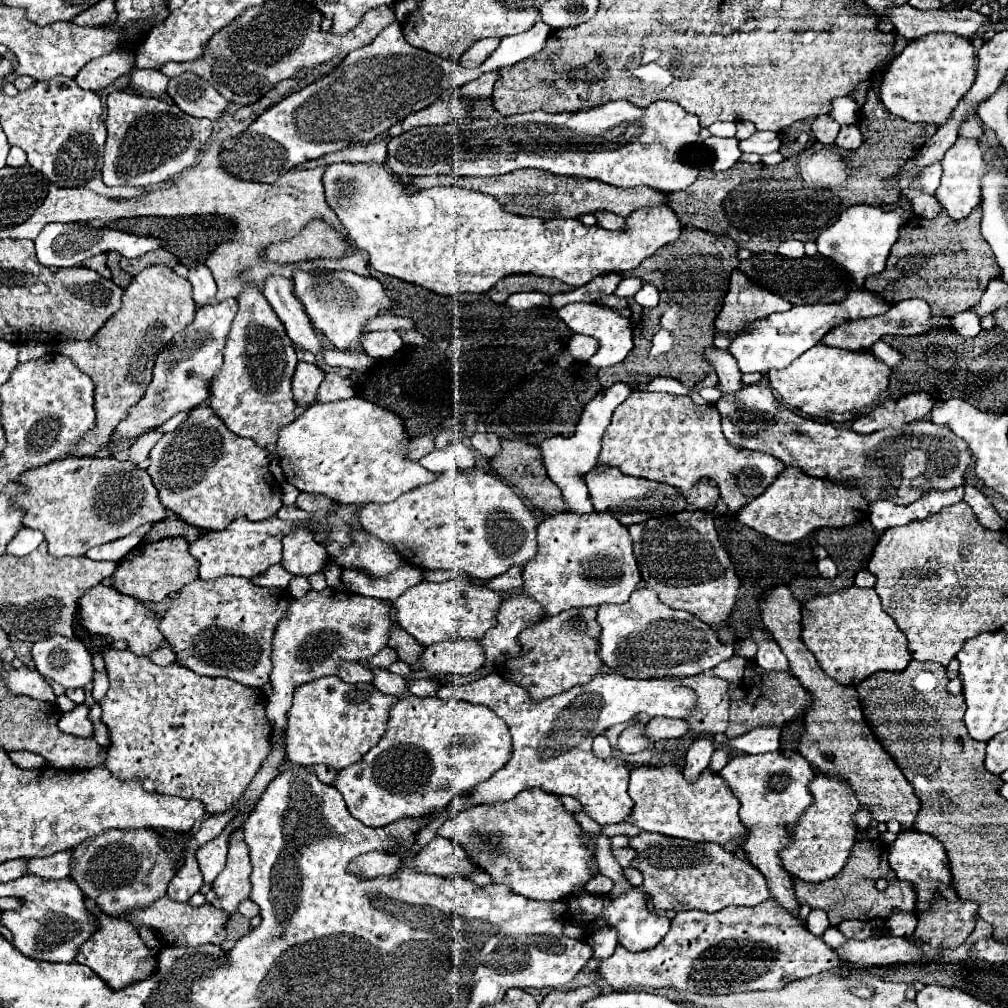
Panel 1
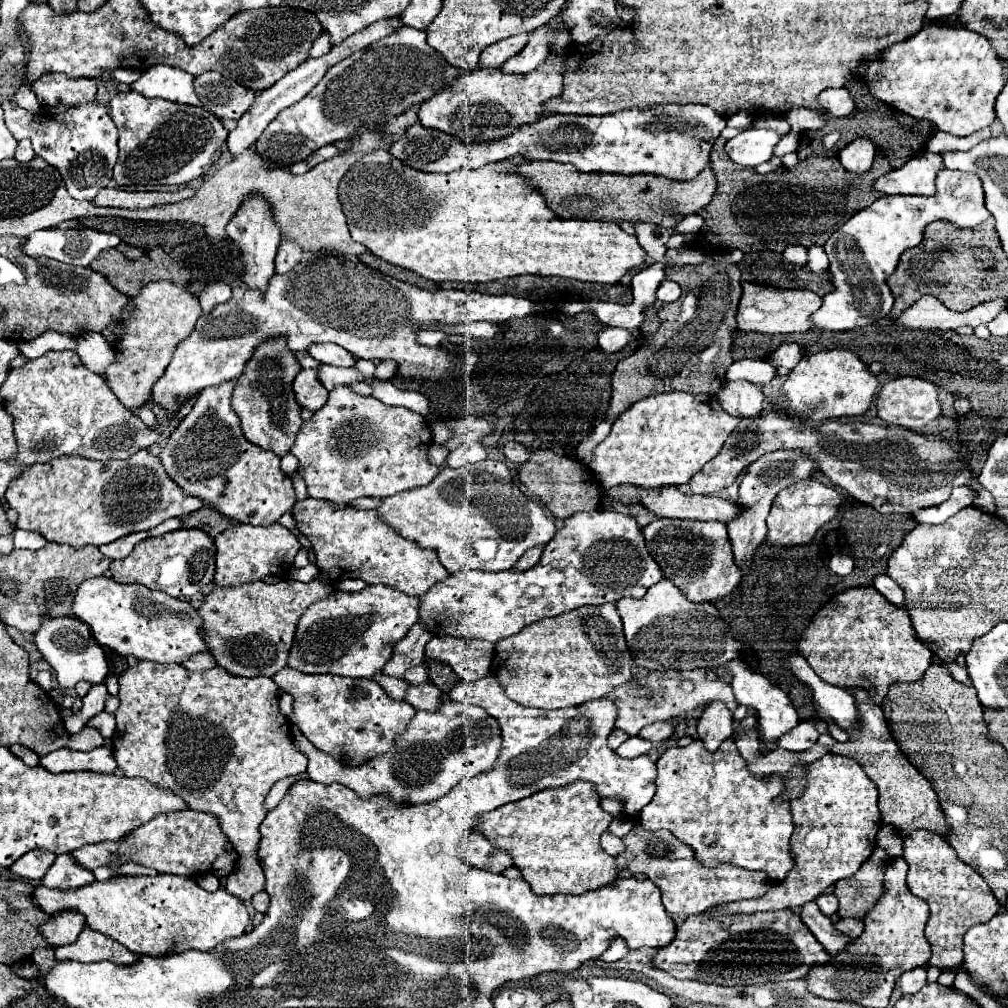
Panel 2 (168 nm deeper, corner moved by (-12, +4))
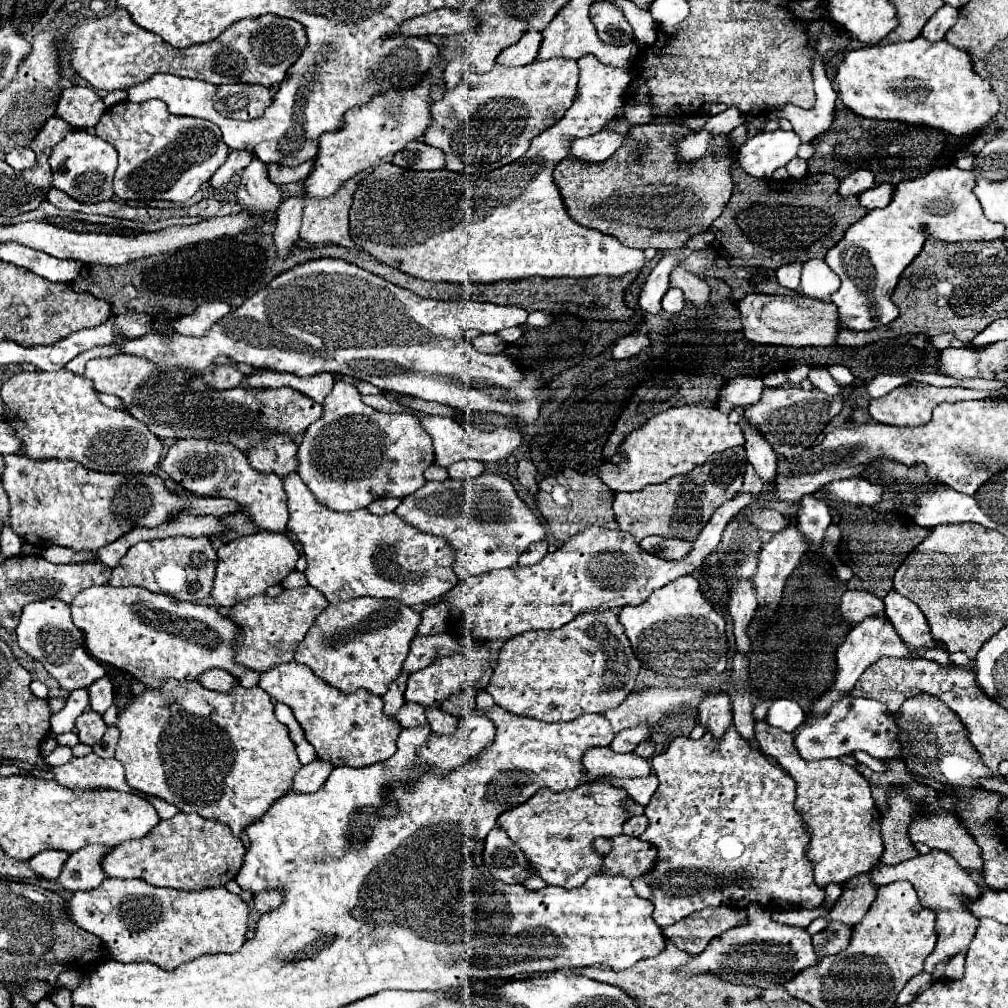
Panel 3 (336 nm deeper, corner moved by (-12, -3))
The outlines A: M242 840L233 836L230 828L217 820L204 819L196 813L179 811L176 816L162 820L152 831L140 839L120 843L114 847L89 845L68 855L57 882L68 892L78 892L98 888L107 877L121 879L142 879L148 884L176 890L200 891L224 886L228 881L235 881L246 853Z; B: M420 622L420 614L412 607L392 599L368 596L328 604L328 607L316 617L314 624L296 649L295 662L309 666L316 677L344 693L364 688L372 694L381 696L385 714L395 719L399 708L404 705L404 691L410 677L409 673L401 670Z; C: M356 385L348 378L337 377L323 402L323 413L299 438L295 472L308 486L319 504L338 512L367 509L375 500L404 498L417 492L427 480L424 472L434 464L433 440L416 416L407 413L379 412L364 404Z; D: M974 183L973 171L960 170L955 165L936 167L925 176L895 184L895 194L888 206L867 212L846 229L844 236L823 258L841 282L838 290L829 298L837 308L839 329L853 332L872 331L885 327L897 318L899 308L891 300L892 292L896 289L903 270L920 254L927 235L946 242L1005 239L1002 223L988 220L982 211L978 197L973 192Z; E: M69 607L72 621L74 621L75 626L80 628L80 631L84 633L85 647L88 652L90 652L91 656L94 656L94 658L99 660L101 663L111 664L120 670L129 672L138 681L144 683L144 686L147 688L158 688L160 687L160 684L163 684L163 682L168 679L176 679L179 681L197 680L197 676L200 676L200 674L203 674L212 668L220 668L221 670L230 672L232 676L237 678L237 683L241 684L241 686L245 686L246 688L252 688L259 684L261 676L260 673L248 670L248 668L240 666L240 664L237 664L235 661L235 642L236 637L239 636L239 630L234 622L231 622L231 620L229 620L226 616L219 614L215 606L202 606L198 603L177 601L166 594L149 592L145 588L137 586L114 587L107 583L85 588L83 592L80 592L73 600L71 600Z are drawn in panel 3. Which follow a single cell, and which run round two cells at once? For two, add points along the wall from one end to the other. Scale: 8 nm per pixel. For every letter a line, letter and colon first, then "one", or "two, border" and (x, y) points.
A: two, border (111, 847), (99, 861), (99, 865), (106, 877)
B: two, border (401, 672), (388, 685), (383, 696)
C: one
D: one
E: one

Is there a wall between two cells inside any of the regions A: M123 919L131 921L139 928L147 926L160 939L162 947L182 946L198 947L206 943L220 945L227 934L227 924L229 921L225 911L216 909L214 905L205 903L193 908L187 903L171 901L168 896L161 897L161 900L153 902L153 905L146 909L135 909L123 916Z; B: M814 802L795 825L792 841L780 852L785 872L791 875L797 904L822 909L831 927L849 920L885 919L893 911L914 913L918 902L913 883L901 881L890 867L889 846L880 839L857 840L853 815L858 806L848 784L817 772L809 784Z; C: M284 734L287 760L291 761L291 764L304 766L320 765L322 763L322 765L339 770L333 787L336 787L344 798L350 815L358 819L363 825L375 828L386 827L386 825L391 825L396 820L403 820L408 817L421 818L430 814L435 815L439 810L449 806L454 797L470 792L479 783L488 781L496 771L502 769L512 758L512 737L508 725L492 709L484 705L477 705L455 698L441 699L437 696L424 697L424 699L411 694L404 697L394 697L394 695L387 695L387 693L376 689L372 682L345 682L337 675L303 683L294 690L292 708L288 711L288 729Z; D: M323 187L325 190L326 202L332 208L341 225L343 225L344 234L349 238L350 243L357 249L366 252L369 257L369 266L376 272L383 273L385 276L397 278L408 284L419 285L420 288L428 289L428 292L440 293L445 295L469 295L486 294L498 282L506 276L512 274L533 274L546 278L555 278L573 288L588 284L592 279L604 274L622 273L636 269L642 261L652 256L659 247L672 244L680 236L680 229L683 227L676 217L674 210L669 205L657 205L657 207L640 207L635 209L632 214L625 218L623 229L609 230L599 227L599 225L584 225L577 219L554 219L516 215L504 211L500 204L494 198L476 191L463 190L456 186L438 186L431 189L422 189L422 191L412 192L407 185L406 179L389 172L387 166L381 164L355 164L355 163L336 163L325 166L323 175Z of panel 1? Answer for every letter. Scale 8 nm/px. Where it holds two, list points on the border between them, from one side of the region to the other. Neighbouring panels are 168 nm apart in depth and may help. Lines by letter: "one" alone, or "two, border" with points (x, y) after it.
A: one
B: two, border (856, 839), (843, 866), (835, 875), (819, 882), (810, 882), (797, 876), (791, 876)
C: two, border (399, 697), (388, 710), (385, 729), (376, 744), (359, 760), (339, 770)
D: one

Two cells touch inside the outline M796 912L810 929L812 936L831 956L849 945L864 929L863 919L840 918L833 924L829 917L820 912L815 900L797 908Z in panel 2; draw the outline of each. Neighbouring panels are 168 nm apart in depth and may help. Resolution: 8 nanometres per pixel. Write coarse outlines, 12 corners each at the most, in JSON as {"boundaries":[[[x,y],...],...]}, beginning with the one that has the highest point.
{"boundaries":[[[815,900],[796,912],[829,955],[853,941],[836,932]],[[840,918],[836,932],[853,940],[862,934],[863,919]]]}

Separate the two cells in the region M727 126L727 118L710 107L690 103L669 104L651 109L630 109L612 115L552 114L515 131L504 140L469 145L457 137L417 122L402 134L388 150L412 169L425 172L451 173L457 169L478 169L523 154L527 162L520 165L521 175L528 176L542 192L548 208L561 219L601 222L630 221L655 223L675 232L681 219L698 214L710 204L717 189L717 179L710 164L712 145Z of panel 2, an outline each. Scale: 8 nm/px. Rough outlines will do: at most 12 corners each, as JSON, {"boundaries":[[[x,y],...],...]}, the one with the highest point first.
{"boundaries":[[[690,103],[552,114],[469,145],[417,122],[388,150],[451,173],[523,154],[693,179],[727,118]],[[527,160],[561,219],[655,223],[671,233],[710,204],[711,164],[689,181],[586,173]]]}

